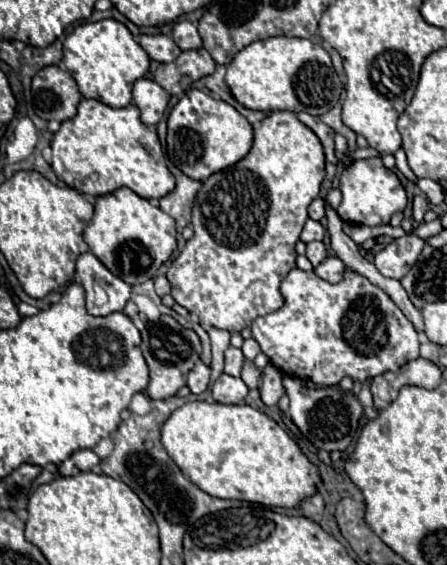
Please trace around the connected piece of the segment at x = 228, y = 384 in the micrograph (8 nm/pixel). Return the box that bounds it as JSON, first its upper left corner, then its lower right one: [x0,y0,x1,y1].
[212,373,248,405]

